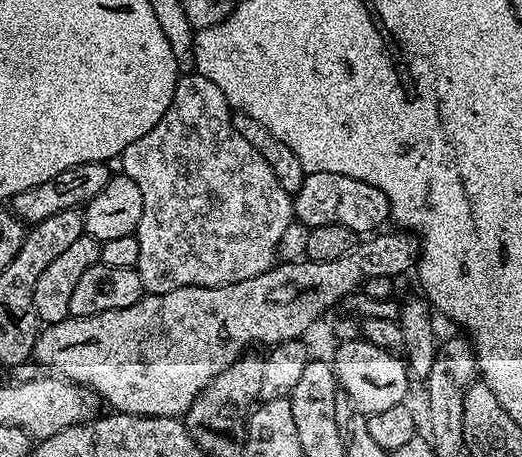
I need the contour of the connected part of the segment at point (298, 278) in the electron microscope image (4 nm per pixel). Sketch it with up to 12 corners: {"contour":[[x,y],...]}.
{"contour":[[378,231],[331,261],[65,317],[33,360],[111,410],[181,418],[250,344],[301,338],[418,264]]}

